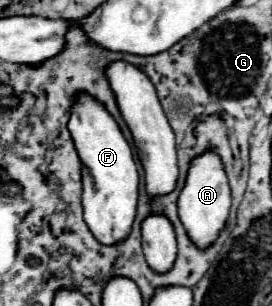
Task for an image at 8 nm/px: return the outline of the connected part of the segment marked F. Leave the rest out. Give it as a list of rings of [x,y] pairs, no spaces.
[[[80,94],[76,106],[72,108],[68,130],[82,160],[84,220],[100,244],[120,244],[130,234],[138,202],[138,172],[132,150],[116,120],[96,98],[88,94]]]

